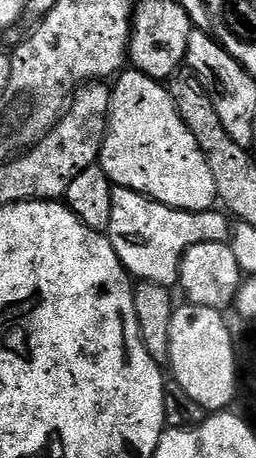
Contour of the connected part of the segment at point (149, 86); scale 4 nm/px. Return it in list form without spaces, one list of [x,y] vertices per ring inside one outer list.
[[[126,69],[117,76],[116,82],[113,84],[110,92],[110,121],[106,129],[106,136],[102,142],[102,154],[100,156],[100,166],[104,169],[104,173],[110,178],[111,183],[115,187],[127,187],[133,191],[139,191],[141,195],[146,195],[149,199],[155,199],[158,203],[163,203],[169,207],[175,207],[181,211],[209,211],[215,206],[218,194],[216,193],[216,181],[212,181],[212,169],[208,169],[208,161],[204,157],[204,153],[200,149],[200,145],[196,141],[196,137],[192,137],[192,133],[188,129],[188,125],[184,125],[184,121],[180,117],[180,113],[176,109],[174,99],[170,96],[169,90],[159,80],[148,77],[142,71]]]

